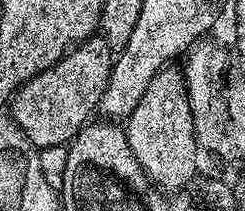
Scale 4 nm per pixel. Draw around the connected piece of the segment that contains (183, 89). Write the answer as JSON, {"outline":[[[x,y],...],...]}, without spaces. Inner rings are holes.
{"outline":[[[180,67],[164,68],[147,86],[139,106],[124,121],[125,137],[131,146],[131,154],[139,158],[139,166],[149,175],[158,188],[169,194],[177,194],[193,180],[197,172],[197,135],[193,125],[193,111],[185,74]]]}

